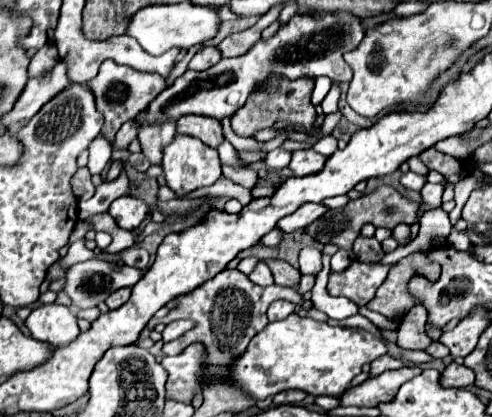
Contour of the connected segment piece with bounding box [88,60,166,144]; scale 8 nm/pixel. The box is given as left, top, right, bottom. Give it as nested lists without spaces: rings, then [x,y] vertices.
[[[106,60],[100,66],[98,76],[88,82],[88,88],[92,88],[92,94],[96,96],[96,108],[100,108],[100,114],[104,116],[104,128],[100,134],[112,144],[118,128],[126,120],[138,116],[158,96],[158,92],[164,90],[164,84],[166,82],[162,76],[156,76],[150,72],[136,72],[134,68],[120,66],[120,64],[114,64],[112,60]]]

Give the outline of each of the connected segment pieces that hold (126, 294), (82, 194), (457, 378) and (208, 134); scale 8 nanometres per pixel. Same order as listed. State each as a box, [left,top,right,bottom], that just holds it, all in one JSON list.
[[106,288,130,310],[72,168,94,200],[440,362,474,388],[176,114,224,148]]

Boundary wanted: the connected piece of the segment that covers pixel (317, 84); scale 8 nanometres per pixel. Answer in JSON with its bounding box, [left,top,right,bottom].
[312,76,332,106]

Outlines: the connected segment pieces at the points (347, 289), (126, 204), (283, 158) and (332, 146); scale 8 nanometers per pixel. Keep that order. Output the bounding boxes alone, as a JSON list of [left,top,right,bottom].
[[328,260,390,306],[108,196,150,230],[264,148,292,168],[314,136,338,154]]

